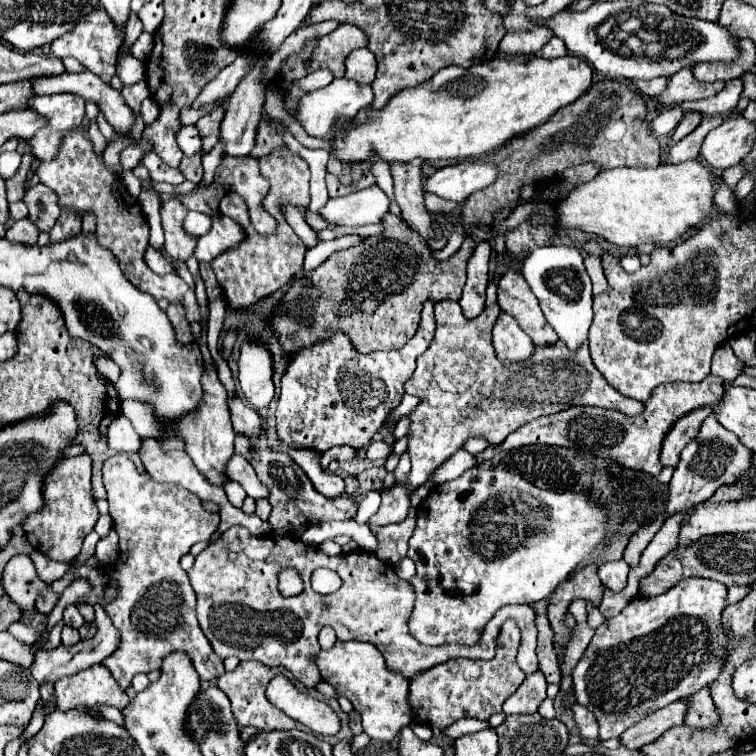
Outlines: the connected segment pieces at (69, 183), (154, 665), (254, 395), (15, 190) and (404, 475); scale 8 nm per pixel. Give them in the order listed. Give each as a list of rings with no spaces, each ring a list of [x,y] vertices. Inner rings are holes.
[[[83,131],[69,133],[63,139],[63,145],[59,149],[59,157],[55,161],[41,161],[37,175],[43,185],[47,185],[57,195],[57,205],[65,211],[73,211],[77,215],[95,213],[97,217],[97,241],[105,249],[113,253],[117,263],[121,265],[123,275],[143,293],[151,295],[153,299],[167,299],[169,303],[179,303],[185,309],[185,319],[189,323],[201,321],[201,311],[195,299],[195,293],[191,287],[173,271],[169,275],[157,275],[153,273],[143,255],[149,247],[149,221],[143,215],[141,205],[137,199],[127,195],[123,191],[123,183],[117,181],[117,175],[113,175],[109,169],[105,169],[103,155],[97,155],[93,149],[91,139]]]
[[[124,454],[109,457],[103,465],[103,483],[107,489],[107,501],[109,514],[112,517],[114,528],[119,533],[119,557],[111,565],[101,565],[95,555],[91,555],[83,565],[75,567],[75,579],[85,579],[91,585],[91,591],[79,601],[87,605],[101,605],[113,625],[121,631],[121,645],[117,653],[105,659],[103,665],[109,667],[121,689],[127,689],[131,685],[131,679],[135,673],[149,673],[159,669],[163,657],[171,651],[185,651],[191,655],[193,665],[201,679],[215,679],[219,677],[219,657],[211,649],[207,637],[203,637],[203,631],[199,629],[199,623],[195,619],[195,591],[191,589],[187,573],[181,569],[179,559],[189,553],[189,549],[199,543],[201,539],[209,539],[213,531],[219,525],[219,515],[209,513],[201,507],[201,499],[187,491],[185,487],[177,483],[155,483],[147,473],[139,473],[133,465],[133,461]],[[113,585],[119,589],[117,597],[113,601],[105,601],[103,593],[105,589]]]
[[[245,341],[239,355],[239,385],[253,407],[267,407],[273,399],[271,353],[255,341]]]
[[[23,153],[23,161],[21,161],[17,173],[7,179],[7,201],[9,203],[15,203],[15,201],[21,201],[23,199],[23,193],[25,193],[23,191],[23,181],[27,177],[27,171],[29,171],[33,159],[35,157],[31,157],[31,153]]]
[[[406,451],[401,455],[400,461],[396,469],[394,470],[395,480],[399,483],[406,483],[411,469],[410,457]]]

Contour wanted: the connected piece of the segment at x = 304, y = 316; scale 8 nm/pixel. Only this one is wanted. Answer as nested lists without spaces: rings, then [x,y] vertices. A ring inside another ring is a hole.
[[[385,215],[385,217],[381,219],[381,225],[383,225],[383,235],[363,239],[363,241],[361,241],[359,245],[355,245],[355,247],[349,247],[349,249],[343,249],[343,251],[333,253],[325,263],[321,263],[321,267],[311,269],[311,271],[303,271],[303,277],[301,277],[301,275],[299,275],[299,279],[295,277],[295,279],[291,281],[289,289],[285,291],[285,295],[273,305],[273,309],[271,309],[273,317],[271,317],[269,333],[275,335],[275,339],[281,343],[281,347],[283,347],[283,351],[285,351],[287,357],[291,357],[295,351],[299,351],[299,349],[303,349],[303,347],[311,347],[311,345],[317,345],[317,343],[321,343],[321,341],[327,341],[327,339],[331,337],[331,333],[337,333],[337,331],[345,333],[345,335],[349,337],[349,341],[351,341],[351,345],[355,347],[355,351],[361,353],[361,355],[373,353],[373,351],[377,351],[377,349],[399,349],[399,347],[403,347],[403,345],[415,335],[415,329],[419,327],[419,315],[421,315],[423,303],[425,303],[427,299],[431,299],[431,301],[435,301],[435,303],[437,303],[437,301],[443,301],[443,299],[449,299],[449,301],[459,301],[459,299],[461,299],[462,290],[467,278],[467,262],[476,246],[476,243],[471,237],[468,237],[463,242],[459,251],[449,259],[437,261],[433,255],[417,255],[417,233],[411,231],[409,225],[405,225],[405,221],[401,219],[401,215]]]

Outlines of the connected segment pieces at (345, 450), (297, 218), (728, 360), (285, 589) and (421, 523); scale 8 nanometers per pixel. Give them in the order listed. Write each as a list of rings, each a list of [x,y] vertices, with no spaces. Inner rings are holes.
[[[333,447],[333,449],[329,449],[329,451],[323,453],[323,457],[321,457],[321,467],[327,469],[331,461],[343,463],[343,461],[353,459],[353,457],[355,457],[355,449],[351,449],[351,447]]]
[[[285,205],[283,207],[285,211],[285,219],[287,223],[293,227],[293,231],[303,239],[303,243],[311,249],[317,245],[317,233],[307,225],[305,221],[305,207],[299,207],[299,205]]]
[[[719,345],[719,349],[714,352],[711,361],[711,374],[723,379],[723,381],[731,382],[735,377],[739,377],[743,373],[747,365],[741,363],[733,349],[729,345]]]
[[[283,569],[279,573],[279,593],[283,597],[295,597],[303,593],[303,579],[297,569]]]
[[[473,467],[469,471],[465,471],[459,479],[437,485],[427,497],[425,501],[417,507],[417,525],[415,531],[409,539],[409,551],[407,557],[415,563],[417,573],[411,579],[411,587],[415,591],[415,605],[413,611],[409,615],[409,631],[411,635],[421,643],[421,645],[431,645],[431,647],[439,647],[439,645],[447,645],[447,643],[457,643],[457,645],[475,645],[481,639],[481,633],[487,625],[487,621],[497,613],[497,609],[505,607],[505,605],[529,605],[529,603],[537,603],[549,597],[549,593],[563,583],[569,573],[573,573],[579,563],[599,545],[607,539],[605,535],[605,511],[599,509],[587,493],[551,493],[551,491],[543,491],[537,489],[535,485],[531,485],[527,479],[523,479],[517,473],[511,473],[511,469],[501,468],[485,468]]]

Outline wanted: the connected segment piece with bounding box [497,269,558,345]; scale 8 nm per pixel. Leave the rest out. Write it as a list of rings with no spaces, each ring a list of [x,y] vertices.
[[[509,269],[501,277],[497,297],[501,309],[519,323],[519,327],[533,339],[535,345],[551,345],[558,340],[556,332],[539,309],[539,301],[535,301],[535,295],[531,289],[527,289],[527,283],[523,283],[519,273]]]

